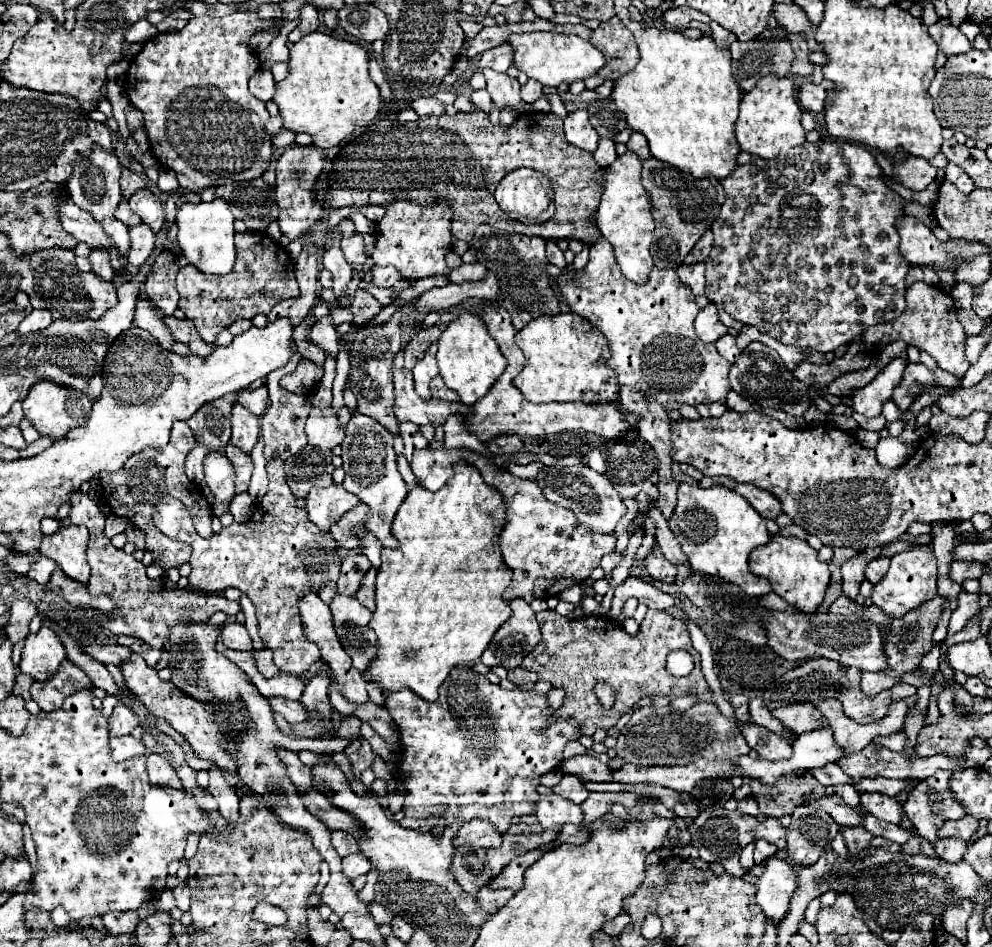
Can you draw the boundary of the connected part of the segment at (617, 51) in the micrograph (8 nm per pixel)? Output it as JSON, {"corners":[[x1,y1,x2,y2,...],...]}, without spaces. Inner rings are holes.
{"corners":[[617,17,601,23,601,27,593,31,591,43,607,57,607,67,603,67,601,77,609,81,627,75,641,59,635,37]]}

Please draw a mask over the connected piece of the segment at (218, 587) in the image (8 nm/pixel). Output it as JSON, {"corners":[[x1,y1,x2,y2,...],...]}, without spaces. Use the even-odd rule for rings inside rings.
{"corners":[[279,457,267,461,267,475,269,489,263,499,255,503,247,523,233,523,207,539,197,537,191,543,191,575,187,579,191,589,207,595,223,595,227,587,237,587,245,593,257,609,259,633,267,649,273,651,275,665,283,673,301,677,321,655,317,643,309,641,303,633,299,599,339,579,343,549,330,532,321,532,309,521,305,509,297,507,297,497,289,489]]}

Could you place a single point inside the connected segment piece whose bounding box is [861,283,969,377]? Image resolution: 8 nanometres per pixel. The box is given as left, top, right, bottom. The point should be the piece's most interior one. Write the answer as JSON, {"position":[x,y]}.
{"position":[930,322]}

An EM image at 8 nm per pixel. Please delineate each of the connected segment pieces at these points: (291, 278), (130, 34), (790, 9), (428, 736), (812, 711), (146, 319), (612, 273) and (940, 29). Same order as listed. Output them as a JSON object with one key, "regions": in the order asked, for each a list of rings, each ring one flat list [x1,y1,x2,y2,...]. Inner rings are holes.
{"regions":[[[267,237,265,253,261,243,259,247,255,247,255,243,245,243,245,249,239,247,237,263,227,275,209,277,193,265,181,267,177,273,177,291,181,295,179,307,185,311,187,319,193,321,207,343,215,343,215,337,233,321,253,319,259,313,269,315,279,301,297,297,299,285,295,279,295,263,287,249]],[[141,19,139,23,135,23,135,25,131,27,131,31,127,31,125,39,127,39,127,43,135,43,135,41,149,41,149,39,153,39,155,35,159,35,157,27,151,25,147,19]],[[795,3,775,5,775,17,777,17,777,23,783,23,783,27,787,27,787,31,805,33,809,39,811,37,815,39,815,27,811,25,805,11,799,9,799,5,795,5]],[[457,667,439,687,439,699,429,703,403,687,401,691,393,691,387,695,385,707,391,717,399,725,401,733,401,775,397,775,403,789,407,789,407,797,403,803,403,811,407,817,431,817,439,815,447,823,435,825,431,831,441,833,453,821,471,821,471,819,487,819,501,833,505,833,511,825,513,817,533,815,537,809,537,787,539,777,563,761,563,747,567,741,579,739,581,731,567,721,557,721,549,725,549,733,539,733,549,719,547,697,535,695,533,691,521,689,501,689,493,685,485,675,475,675,467,667]],[[793,703,793,705,787,705,787,707,781,707,781,709,775,709,773,711,775,719,779,719,785,727,789,727,793,733,801,735,805,731,811,731,819,725,819,719,817,715,819,709,811,703]],[[139,297,133,325,149,331,149,333,159,341,159,345,161,345,165,351,173,351,171,347,175,345,175,339,173,339,171,331,167,329,167,325,163,323,163,319,157,315,157,311,155,311,143,297]],[[601,239,599,243,593,243,591,257,585,269,565,269,561,277,555,279,557,291,563,295,567,305,573,313,579,313,587,321,591,321,603,335,609,339,609,365,617,371,617,379,621,385,631,387,633,391,639,391,643,397,651,397,669,413,673,409,679,409,681,405,699,405,699,403,725,403,727,391,729,391,729,361,723,359,717,353,715,343,705,343,695,333,693,321,699,313,699,307,695,303,695,295,691,293,691,287,683,285,673,269,653,269,651,279,645,285,631,283,619,269,619,263,615,261,613,247,607,243,607,239]],[[939,19,935,25,931,25,929,35,939,45,939,51,945,53,945,57,963,55,971,51,969,39,957,27,951,27,947,19]]]}

